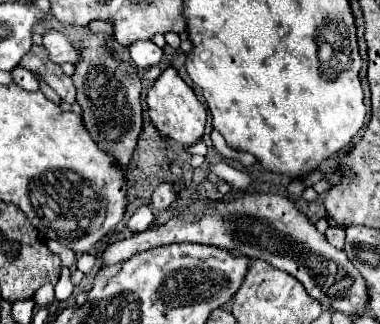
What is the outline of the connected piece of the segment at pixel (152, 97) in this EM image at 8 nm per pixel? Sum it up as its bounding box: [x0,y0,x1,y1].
[146,66,206,146]

